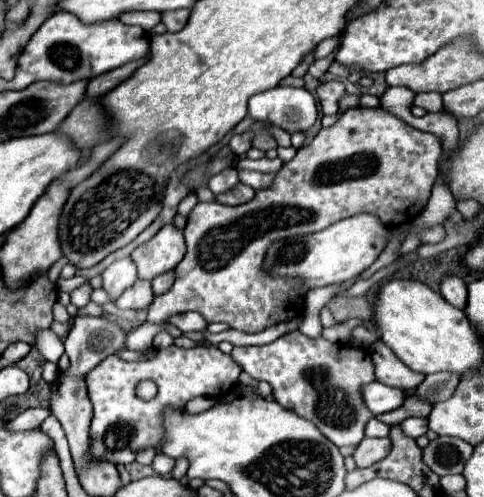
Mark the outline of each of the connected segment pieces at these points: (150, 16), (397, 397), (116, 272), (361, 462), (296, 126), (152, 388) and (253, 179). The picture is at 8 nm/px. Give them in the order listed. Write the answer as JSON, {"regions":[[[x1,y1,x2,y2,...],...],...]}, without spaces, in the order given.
{"regions":[[[124,12,120,16,120,20,124,24,136,24,136,26,150,32,162,20,162,14,160,12]],[[374,380,362,388,362,398,364,398,366,408,374,416,378,416,378,414,384,414,388,410,396,410,404,402,406,394,398,388,390,388,390,386]],[[130,256,116,260,102,272,102,278,104,278,102,288,112,296,112,300,116,300,128,286,132,286,138,280,136,264,132,264]],[[364,438,356,452,354,452,354,460,358,468,366,468,372,464,384,459,390,452,392,440,386,438]],[[276,86,254,94,248,100,250,116,258,122,274,124,286,132,308,130,318,116,316,100,306,88]],[[144,380,138,384,136,392,140,398,150,400,156,395,156,389,157,386,154,384,154,382]],[[238,170,238,176,240,176,240,182,252,186,254,190,268,186,274,178,274,174,260,174,260,172,250,172,250,170]]]}

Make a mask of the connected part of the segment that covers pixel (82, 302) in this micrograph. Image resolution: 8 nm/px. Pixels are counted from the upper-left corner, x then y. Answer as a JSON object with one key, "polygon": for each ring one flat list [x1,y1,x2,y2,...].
{"polygon":[[84,282,80,288,76,288,70,296,72,296,72,304,76,308,84,308,90,302,90,294,92,294,92,286,88,282]]}

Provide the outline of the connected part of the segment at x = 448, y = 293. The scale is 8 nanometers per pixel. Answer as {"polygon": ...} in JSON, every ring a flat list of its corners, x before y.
{"polygon":[[448,276,442,280,440,284,440,294,446,298,446,302,450,302,452,306,464,310,464,304,466,304,466,298,468,298,468,290,466,290,466,284,462,278,458,276]]}

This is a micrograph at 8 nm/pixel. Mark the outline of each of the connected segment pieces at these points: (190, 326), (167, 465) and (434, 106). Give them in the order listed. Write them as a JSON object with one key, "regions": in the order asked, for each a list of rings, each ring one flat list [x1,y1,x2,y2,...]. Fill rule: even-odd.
{"regions":[[[184,312,184,314,170,316,168,322,174,324,176,328,180,328,184,334,190,330,206,330,206,326,208,326,208,322,198,312]],[[158,452,156,458,154,458,154,462,152,462,152,468,154,468,158,474,166,476,166,474,170,474,170,472,174,470,174,462,176,462,176,460,172,460,172,458,164,456,162,452]],[[426,92,416,96,416,106,424,108,426,112,440,112,442,110,442,94,436,92]]]}

